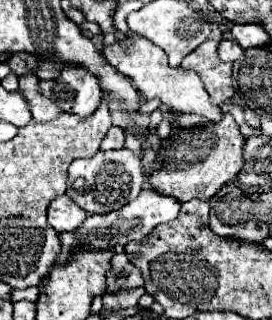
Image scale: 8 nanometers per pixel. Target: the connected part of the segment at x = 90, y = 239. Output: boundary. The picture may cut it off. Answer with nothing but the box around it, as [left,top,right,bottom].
[56,189,180,265]

